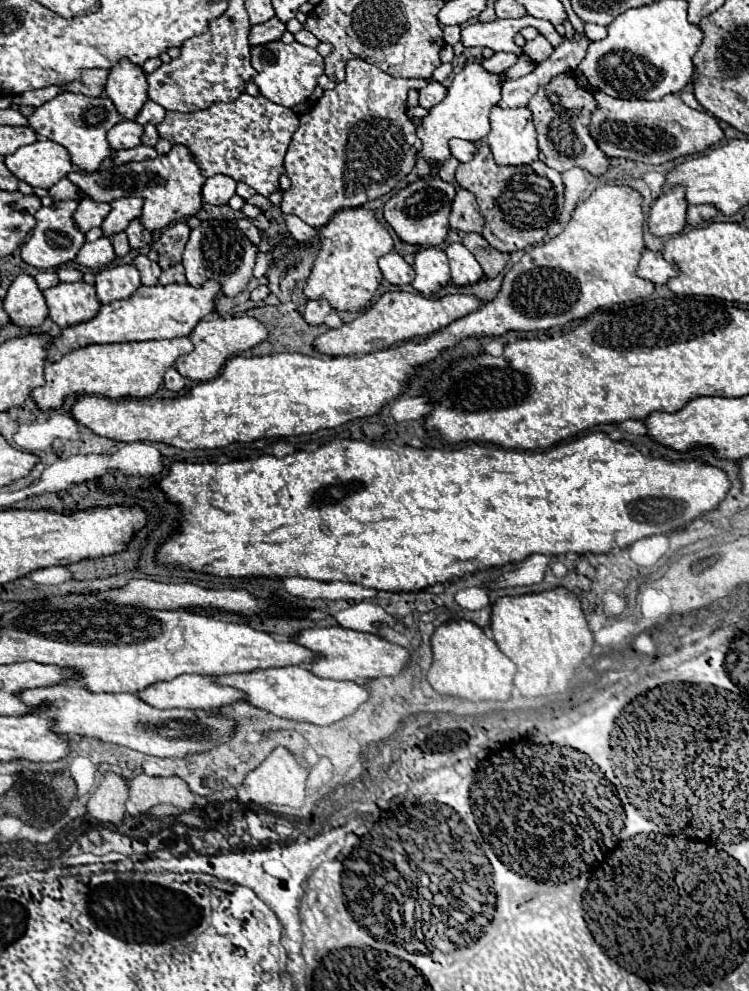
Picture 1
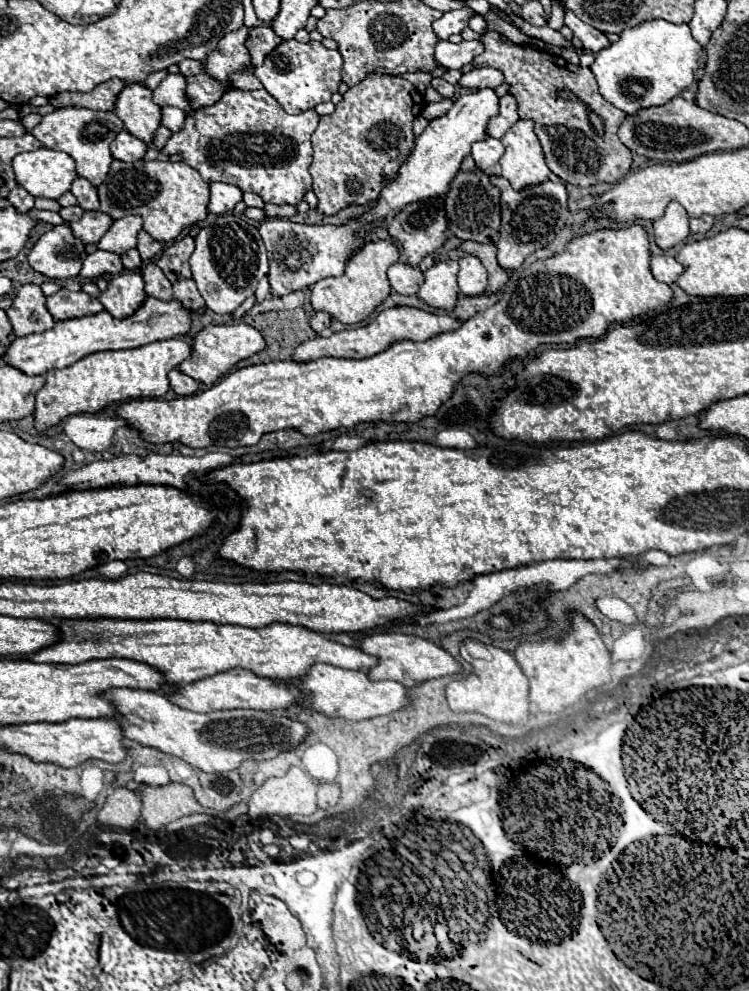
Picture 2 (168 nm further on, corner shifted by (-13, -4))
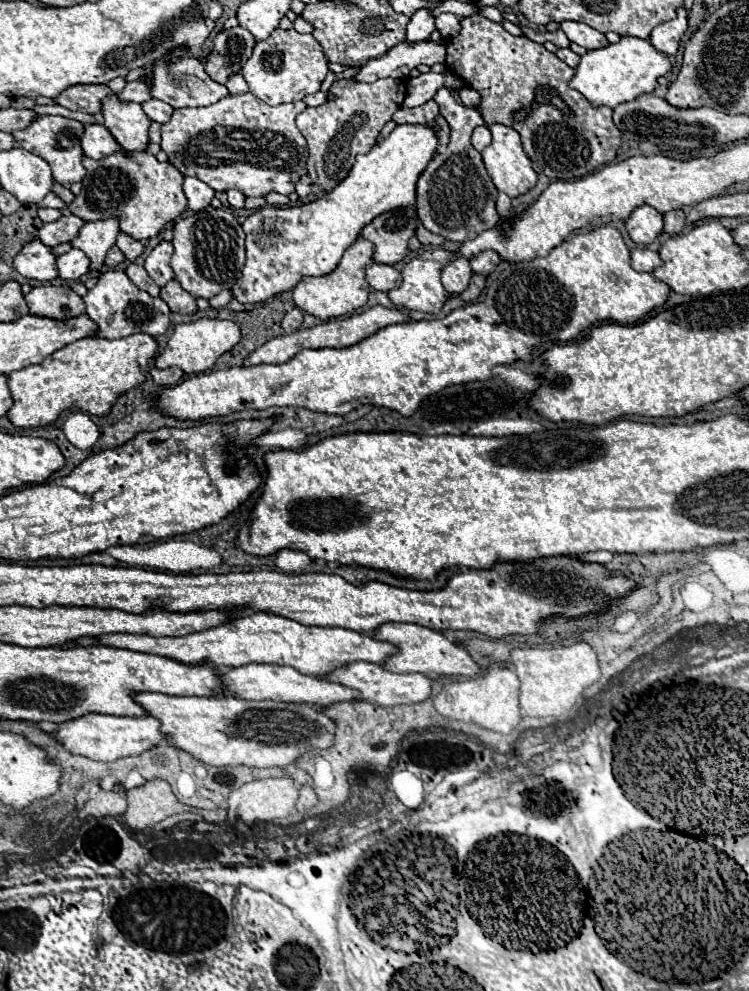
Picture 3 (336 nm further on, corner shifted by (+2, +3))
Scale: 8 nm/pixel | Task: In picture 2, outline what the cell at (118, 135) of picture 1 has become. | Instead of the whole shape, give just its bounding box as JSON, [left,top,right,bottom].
[111,131,149,161]

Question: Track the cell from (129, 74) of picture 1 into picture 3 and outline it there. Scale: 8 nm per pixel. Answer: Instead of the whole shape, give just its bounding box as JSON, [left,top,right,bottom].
[102,94,150,154]

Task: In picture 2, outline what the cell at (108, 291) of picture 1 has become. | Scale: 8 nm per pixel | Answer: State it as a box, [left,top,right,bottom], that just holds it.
[99,271,147,319]

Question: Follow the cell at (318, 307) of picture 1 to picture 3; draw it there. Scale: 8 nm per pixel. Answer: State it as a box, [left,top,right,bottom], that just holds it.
[280,308,304,334]

